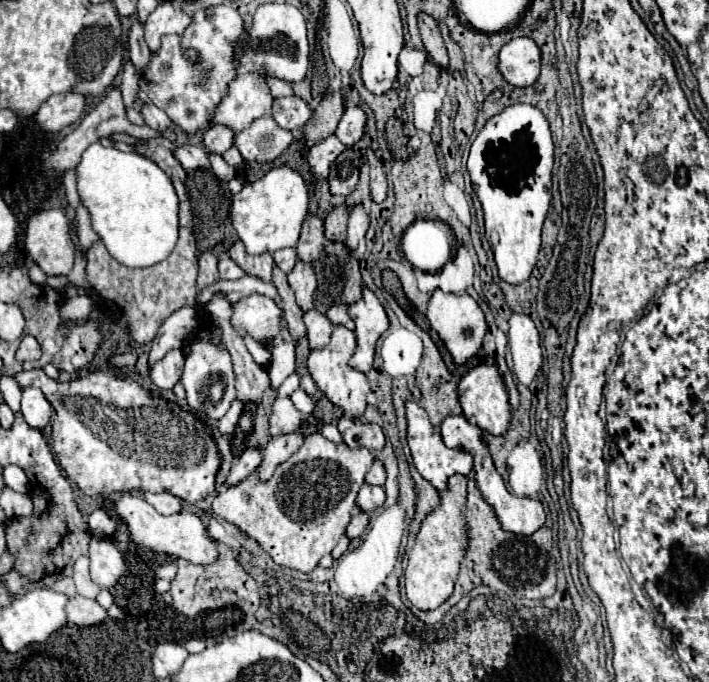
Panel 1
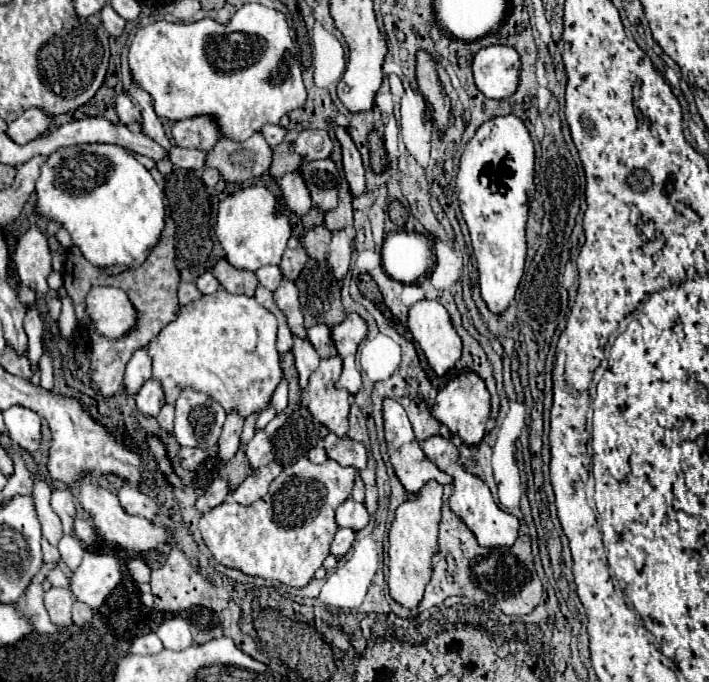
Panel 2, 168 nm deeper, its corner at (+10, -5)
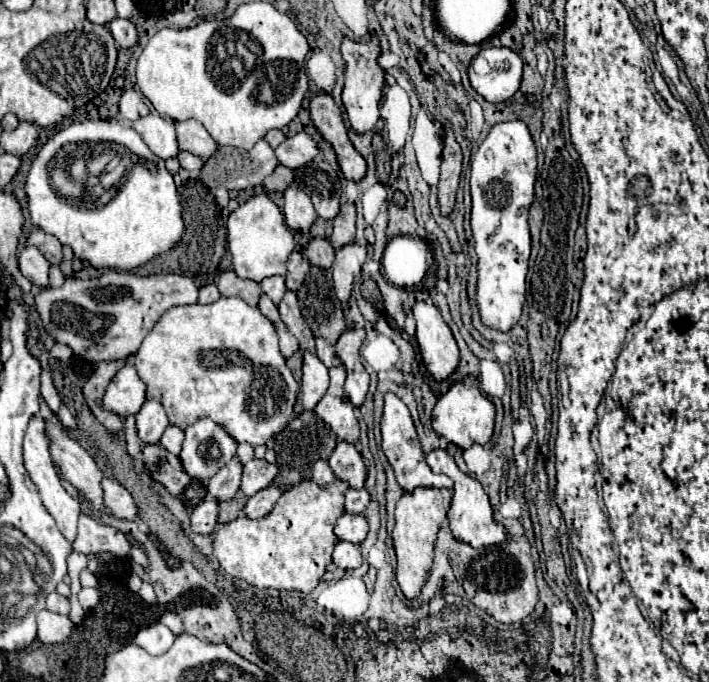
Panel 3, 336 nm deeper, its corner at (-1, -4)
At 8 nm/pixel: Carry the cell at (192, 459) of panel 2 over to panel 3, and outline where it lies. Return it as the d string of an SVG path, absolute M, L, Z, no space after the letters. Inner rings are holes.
M147 446L143 450L143 456L151 478L161 482L173 496L181 496L185 486L191 482L189 474L183 470L181 458L173 456L163 446Z

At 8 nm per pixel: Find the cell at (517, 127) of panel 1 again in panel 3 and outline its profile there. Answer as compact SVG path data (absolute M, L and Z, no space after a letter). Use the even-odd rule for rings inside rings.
M521 120L501 122L491 128L487 138L479 144L471 158L471 230L475 238L475 252L479 256L479 284L477 284L477 304L481 318L487 326L497 330L511 330L521 316L525 304L525 278L531 254L531 234L529 234L529 208L535 200L535 180L537 180L537 150L529 134L529 128Z

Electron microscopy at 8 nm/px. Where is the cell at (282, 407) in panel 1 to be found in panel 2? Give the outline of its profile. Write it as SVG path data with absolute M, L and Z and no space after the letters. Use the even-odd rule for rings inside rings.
M258 431L254 435L254 439L246 445L244 453L246 453L246 459L250 463L250 469L256 471L272 461L272 443L264 431Z

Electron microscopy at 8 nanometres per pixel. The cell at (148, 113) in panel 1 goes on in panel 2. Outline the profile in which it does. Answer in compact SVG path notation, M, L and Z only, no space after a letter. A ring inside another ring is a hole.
M120 93L116 97L116 103L114 103L114 109L116 109L116 115L118 119L128 125L128 123L134 123L134 121L140 121L142 115L140 115L140 109L130 101L130 97L126 93Z

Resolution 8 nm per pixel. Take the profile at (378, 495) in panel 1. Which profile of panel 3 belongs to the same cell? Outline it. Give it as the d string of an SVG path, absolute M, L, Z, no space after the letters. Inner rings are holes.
M345 512L335 524L335 534L339 540L361 544L365 540L367 532L369 532L369 522L363 514Z

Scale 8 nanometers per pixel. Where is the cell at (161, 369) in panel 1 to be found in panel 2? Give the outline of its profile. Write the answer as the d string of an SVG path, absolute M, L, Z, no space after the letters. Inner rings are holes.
M148 379L136 395L136 409L144 417L156 417L164 405L164 391L158 381Z

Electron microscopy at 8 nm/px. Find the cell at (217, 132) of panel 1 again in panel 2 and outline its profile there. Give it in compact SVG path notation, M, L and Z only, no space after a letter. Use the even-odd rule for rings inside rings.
M170 147L166 151L168 159L180 167L180 169L192 169L198 171L204 167L204 159L206 159L206 151L198 151L198 149L182 149L182 147Z

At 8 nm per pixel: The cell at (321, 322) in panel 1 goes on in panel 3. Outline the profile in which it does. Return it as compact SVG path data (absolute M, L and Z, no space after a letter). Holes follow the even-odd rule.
M305 352L303 354L303 380L301 380L301 400L305 410L313 410L317 402L323 398L329 386L329 370L327 366L319 360L317 354Z

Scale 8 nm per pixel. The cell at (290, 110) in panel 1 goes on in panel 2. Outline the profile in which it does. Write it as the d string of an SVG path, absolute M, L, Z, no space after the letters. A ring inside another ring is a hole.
M264 125L260 133L264 135L264 139L266 139L266 143L268 143L270 147L276 147L276 145L280 145L280 143L284 141L286 129L280 127L280 125Z

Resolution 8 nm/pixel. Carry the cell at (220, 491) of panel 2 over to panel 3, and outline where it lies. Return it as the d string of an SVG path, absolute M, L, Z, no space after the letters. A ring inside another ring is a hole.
M205 498L191 514L191 528L199 534L211 534L217 526L219 502L215 498Z

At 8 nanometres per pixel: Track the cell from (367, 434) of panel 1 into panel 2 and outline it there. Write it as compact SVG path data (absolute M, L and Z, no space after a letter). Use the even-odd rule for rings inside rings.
M330 433L324 439L324 449L328 459L334 459L342 467L352 467L356 471L362 471L366 467L366 449L358 441L352 441L348 437L340 439L334 433Z

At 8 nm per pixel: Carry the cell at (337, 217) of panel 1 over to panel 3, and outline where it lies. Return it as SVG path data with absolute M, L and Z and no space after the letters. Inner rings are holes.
M313 238L305 250L305 256L313 266L329 268L335 258L335 248L327 238Z

